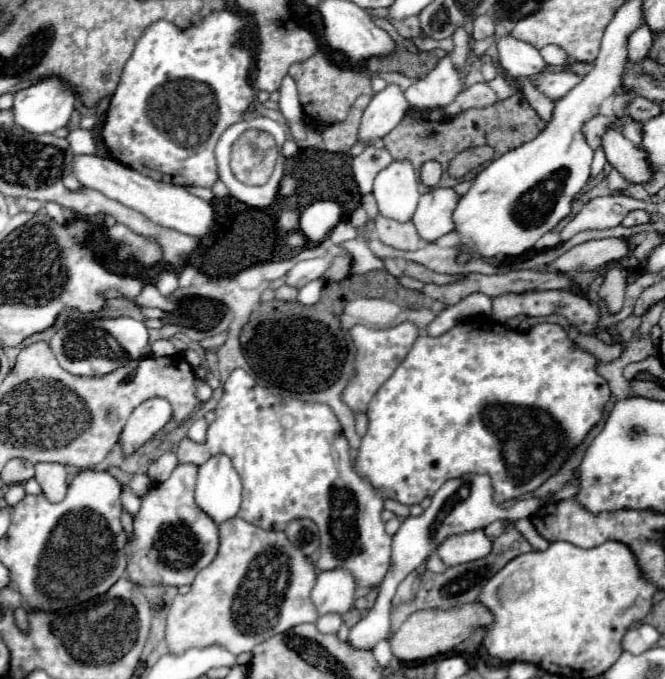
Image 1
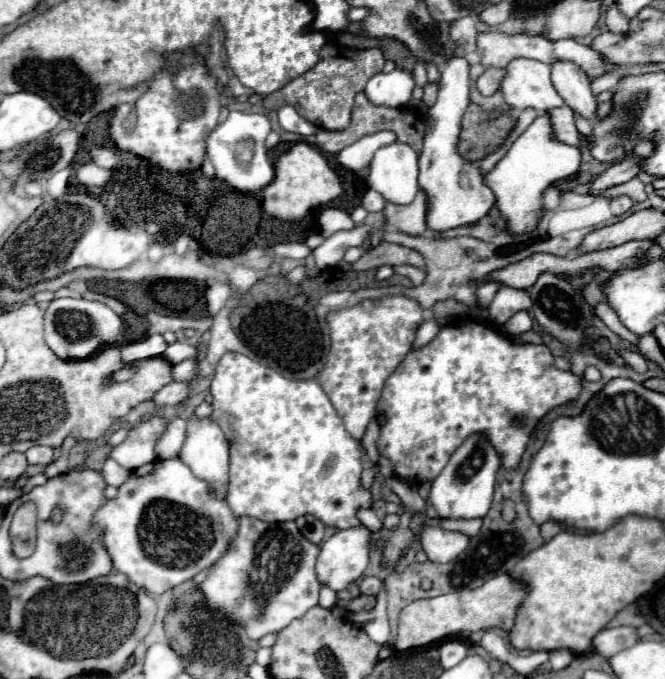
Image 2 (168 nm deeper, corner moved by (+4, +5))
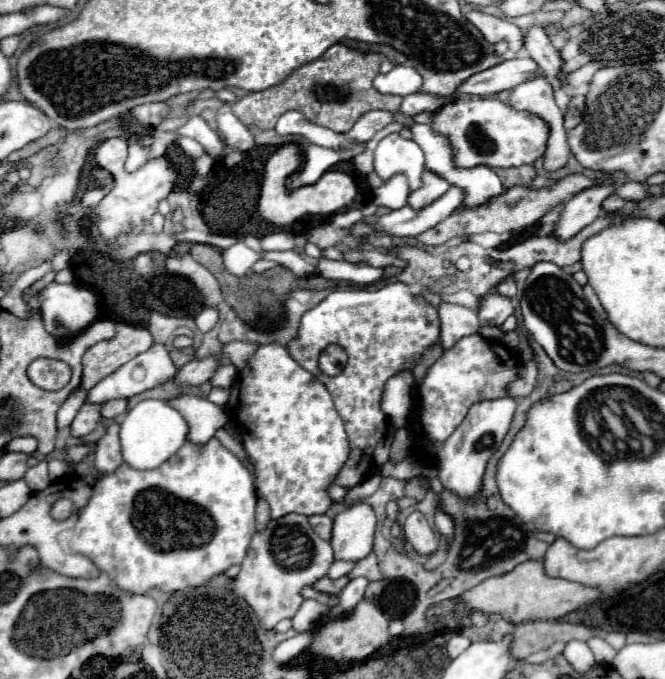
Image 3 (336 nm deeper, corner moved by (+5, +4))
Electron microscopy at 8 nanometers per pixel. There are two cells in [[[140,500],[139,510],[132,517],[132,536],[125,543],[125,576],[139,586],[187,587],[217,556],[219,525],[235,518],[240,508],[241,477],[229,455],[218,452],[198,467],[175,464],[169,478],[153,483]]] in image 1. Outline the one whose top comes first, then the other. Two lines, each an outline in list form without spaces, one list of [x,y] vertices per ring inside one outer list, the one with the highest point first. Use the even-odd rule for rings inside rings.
[[[218,452],[197,467],[194,497],[197,506],[217,525],[236,517],[242,483],[228,454]]]
[[[177,463],[167,480],[153,483],[147,494],[140,498],[139,510],[132,517],[132,536],[128,537],[125,543],[127,557],[125,576],[133,584],[187,587],[194,582],[196,574],[216,558],[220,545],[219,525],[195,502],[196,477],[195,465]]]

